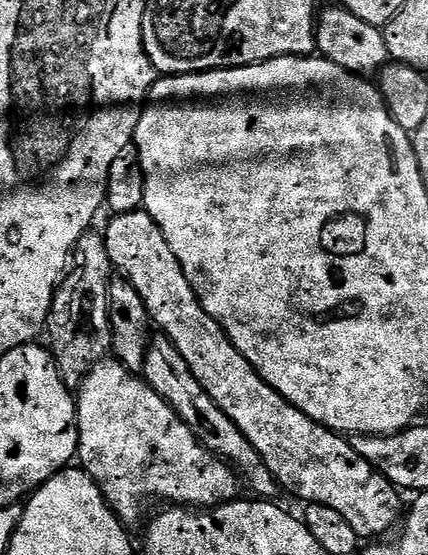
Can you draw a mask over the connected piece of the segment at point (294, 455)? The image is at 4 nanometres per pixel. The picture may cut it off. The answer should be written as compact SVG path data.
M146 211L120 213L110 219L112 221L108 223L107 229L105 228L108 262L112 266L115 264L119 268L116 270L126 277L129 283L133 283L133 287L137 287L137 295L141 295L145 303L147 316L158 328L159 325L163 328L160 330L184 356L189 370L193 371L197 381L221 411L237 425L241 434L245 435L245 439L256 448L265 467L272 472L278 484L284 490L292 489L303 503L333 507L333 511L338 511L348 521L349 527L357 531L361 539L382 538L386 534L383 532L395 520L396 524L401 517L400 494L391 481L385 479L372 465L365 463L365 459L361 459L361 455L353 451L350 440L346 436L309 419L300 409L290 405L276 389L269 387L259 378L257 370L243 358L241 351L237 351L235 344L227 338L227 332L201 307L193 287L189 287L189 279L185 279L185 271L181 271L181 263L177 263L177 255L173 255L169 243L165 243L165 235L161 227L157 227L157 223Z

